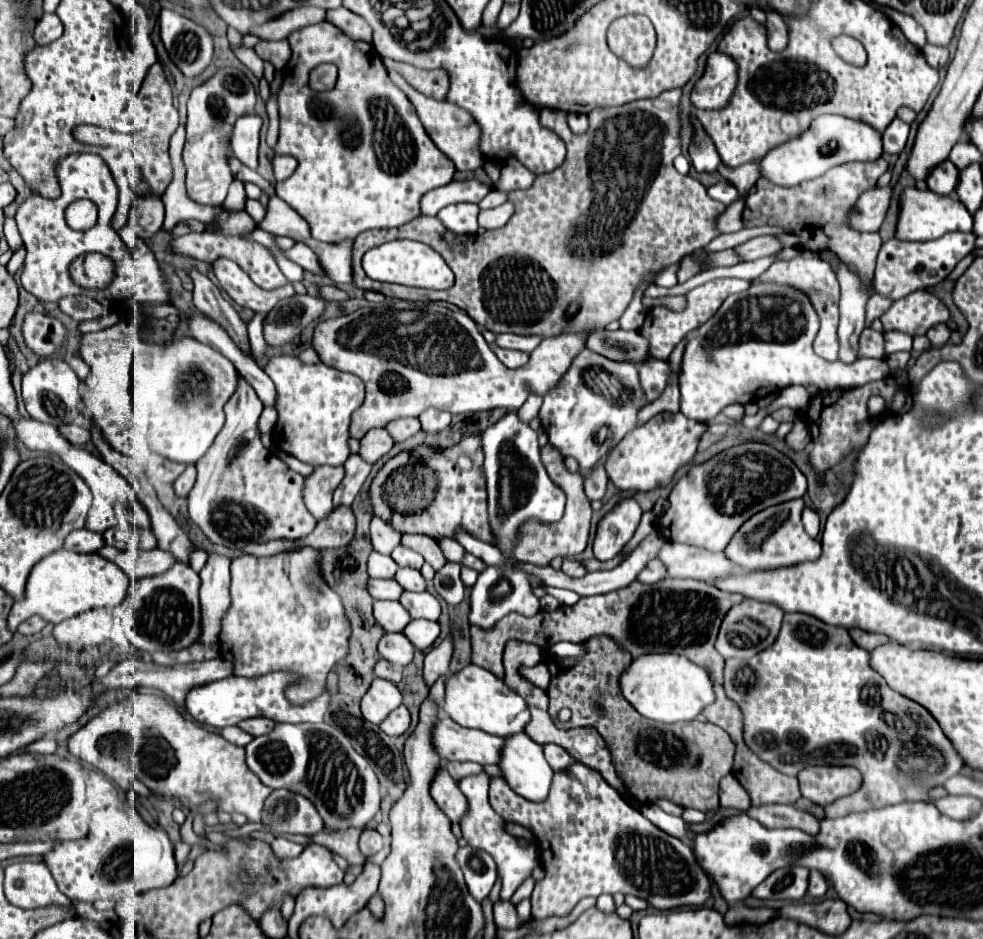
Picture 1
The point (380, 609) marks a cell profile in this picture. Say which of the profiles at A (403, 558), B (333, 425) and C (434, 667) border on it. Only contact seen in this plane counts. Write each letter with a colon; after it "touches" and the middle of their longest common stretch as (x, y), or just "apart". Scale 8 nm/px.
A: apart
B: apart
C: apart

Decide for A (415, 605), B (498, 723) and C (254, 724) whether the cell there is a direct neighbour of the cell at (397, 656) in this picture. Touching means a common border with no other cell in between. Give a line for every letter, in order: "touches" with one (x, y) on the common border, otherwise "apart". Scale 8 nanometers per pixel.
A: apart
B: apart
C: apart

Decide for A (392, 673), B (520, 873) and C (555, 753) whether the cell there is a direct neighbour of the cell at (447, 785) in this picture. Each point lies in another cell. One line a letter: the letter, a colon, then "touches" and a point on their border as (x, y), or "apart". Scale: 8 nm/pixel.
A: apart
B: touches (466, 799)
C: apart

